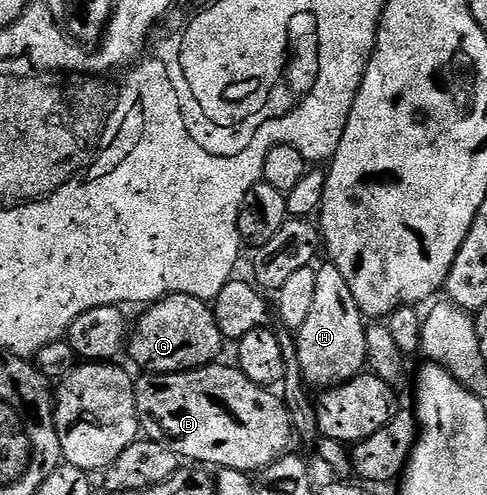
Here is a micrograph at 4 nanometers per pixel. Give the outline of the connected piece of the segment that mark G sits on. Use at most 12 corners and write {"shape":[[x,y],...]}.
{"shape":[[179,292],[147,305],[127,355],[145,373],[221,359],[215,311]]}

